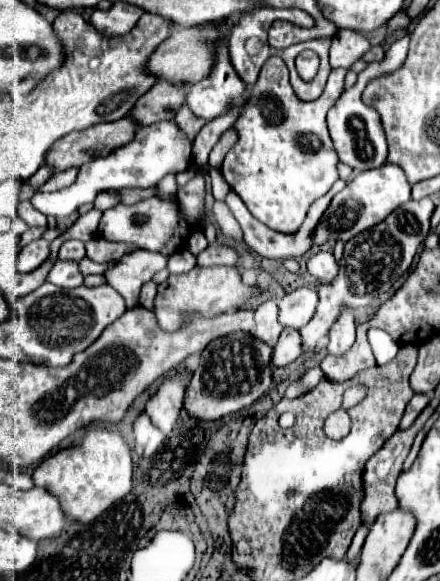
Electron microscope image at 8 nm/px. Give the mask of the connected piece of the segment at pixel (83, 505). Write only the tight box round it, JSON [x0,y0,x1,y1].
[33,425,133,523]

